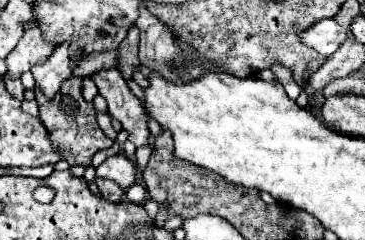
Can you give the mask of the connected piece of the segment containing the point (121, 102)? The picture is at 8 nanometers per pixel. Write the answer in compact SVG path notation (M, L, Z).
M103 69L91 75L93 83L97 85L99 93L107 101L107 111L113 119L117 119L123 129L129 133L129 141L135 147L143 147L149 143L149 129L147 129L147 113L141 101L131 93L125 79L119 75L117 69Z

